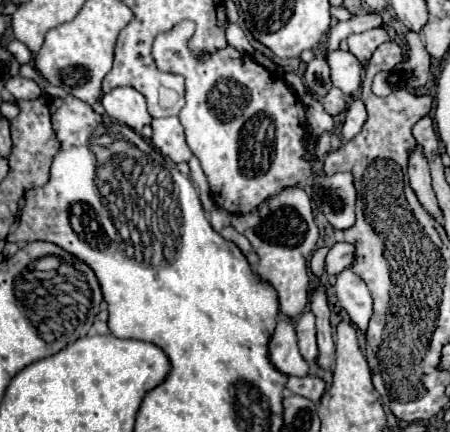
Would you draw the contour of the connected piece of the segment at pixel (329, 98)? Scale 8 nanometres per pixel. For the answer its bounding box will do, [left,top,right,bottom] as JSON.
[319,89,347,117]

